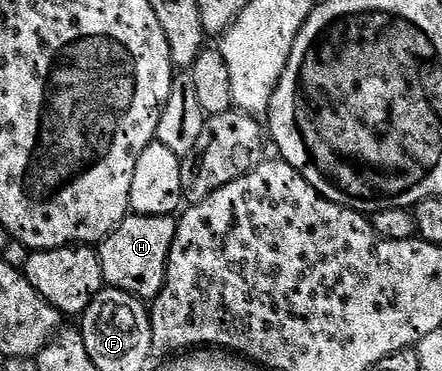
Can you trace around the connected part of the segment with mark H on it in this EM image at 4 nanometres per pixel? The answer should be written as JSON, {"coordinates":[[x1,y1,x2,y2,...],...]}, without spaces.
{"coordinates":[[128,214,98,245,99,265,104,281,111,288,120,288,144,302,154,301,167,276,167,259,175,241,177,220,170,216]]}

